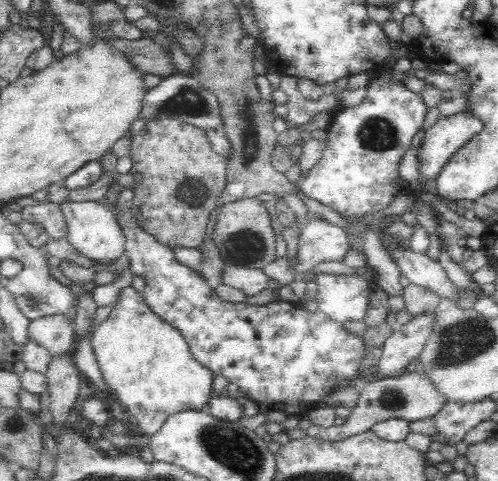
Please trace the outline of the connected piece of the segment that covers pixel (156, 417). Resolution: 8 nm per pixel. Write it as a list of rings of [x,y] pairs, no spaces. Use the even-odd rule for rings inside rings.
[[[132,284],[121,289],[116,306],[114,306],[114,310],[112,310],[112,314],[108,316],[108,319],[103,324],[95,327],[94,334],[91,338],[91,346],[92,349],[94,349],[98,367],[102,372],[104,381],[111,392],[113,392],[113,397],[121,404],[122,408],[130,414],[129,416],[134,422],[134,426],[136,426],[136,430],[140,435],[146,435],[151,438],[153,434],[156,434],[162,428],[166,419],[170,418],[173,414],[178,414],[184,411],[206,411],[206,408],[209,406],[209,400],[215,394],[212,390],[212,383],[215,378],[214,373],[208,370],[206,366],[200,365],[200,362],[193,357],[189,345],[186,343],[183,335],[174,328],[174,326],[168,325],[164,320],[161,320],[154,312],[152,312],[151,308],[145,302],[144,295],[134,289]]]

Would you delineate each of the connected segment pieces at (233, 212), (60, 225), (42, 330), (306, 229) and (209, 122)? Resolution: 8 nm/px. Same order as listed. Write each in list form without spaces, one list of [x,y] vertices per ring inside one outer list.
[[[257,197],[240,198],[219,207],[213,215],[212,236],[225,266],[261,269],[276,260],[276,233],[270,223],[270,213]]]
[[[48,200],[36,206],[25,206],[21,210],[24,221],[41,224],[52,238],[66,236],[66,221],[61,207]]]
[[[46,316],[29,322],[30,341],[50,353],[51,359],[72,356],[76,345],[73,322],[64,316]]]
[[[308,217],[300,227],[297,256],[292,270],[300,275],[312,272],[318,262],[343,258],[348,244],[344,229],[323,218]]]
[[[174,74],[163,78],[154,88],[146,90],[136,119],[142,119],[144,123],[147,123],[165,118],[176,118],[196,128],[210,130],[222,127],[219,109],[218,99],[202,87],[194,77]]]

